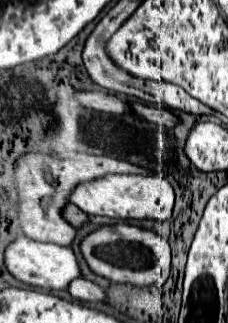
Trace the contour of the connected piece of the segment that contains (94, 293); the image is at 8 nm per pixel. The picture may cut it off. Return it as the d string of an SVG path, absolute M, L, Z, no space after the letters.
M76 279L76 281L72 281L72 287L68 287L68 291L78 301L88 301L88 303L106 301L106 291L100 285L88 281L88 279Z

